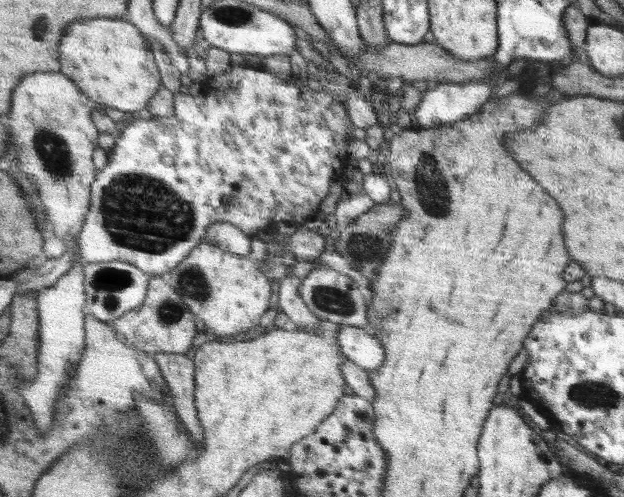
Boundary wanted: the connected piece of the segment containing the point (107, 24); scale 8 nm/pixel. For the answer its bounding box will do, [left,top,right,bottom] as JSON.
[60,17,164,115]

